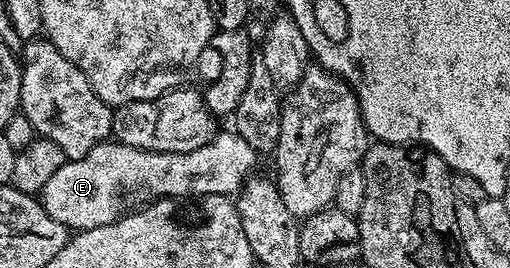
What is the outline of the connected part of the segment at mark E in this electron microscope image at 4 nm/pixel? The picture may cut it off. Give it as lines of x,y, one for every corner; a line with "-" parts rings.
235,131
218,132
203,147
186,153
162,153
154,155
146,149
136,149
123,142
110,139
100,141
87,155
74,161
66,160
55,175
51,175
47,187
39,194
41,206
70,231
110,225
126,212
125,196
136,189
157,193
161,199
182,199
188,193
208,195
224,193
236,195
241,186
254,176
253,169
259,154

